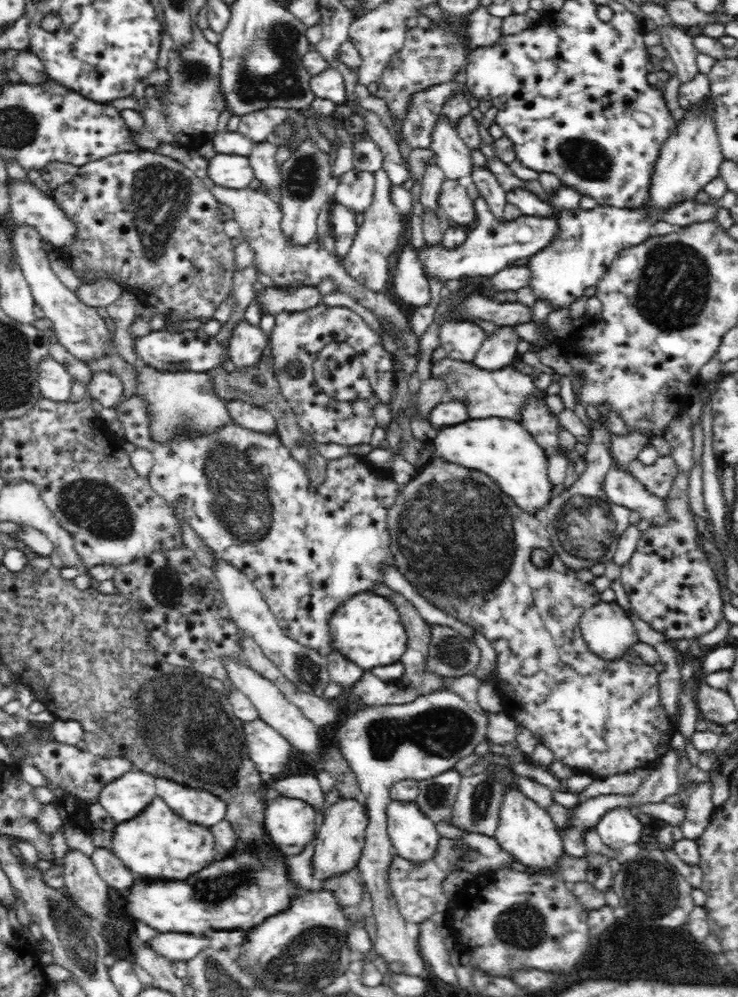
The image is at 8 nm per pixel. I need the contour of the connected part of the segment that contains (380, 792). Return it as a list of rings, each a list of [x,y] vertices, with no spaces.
[[[439,690],[420,696],[412,702],[364,707],[335,729],[335,738],[339,744],[339,752],[348,761],[350,768],[355,771],[356,784],[360,787],[363,810],[366,813],[364,844],[357,868],[372,899],[372,912],[378,930],[376,939],[372,943],[376,952],[384,958],[387,967],[394,974],[406,973],[424,977],[425,962],[420,956],[419,941],[406,931],[407,920],[402,916],[393,888],[390,887],[390,869],[393,867],[396,854],[387,831],[388,808],[393,801],[389,792],[394,784],[401,783],[402,780],[428,780],[454,769],[460,758],[470,756],[476,744],[486,741],[486,718],[470,708],[458,694],[450,690]]]

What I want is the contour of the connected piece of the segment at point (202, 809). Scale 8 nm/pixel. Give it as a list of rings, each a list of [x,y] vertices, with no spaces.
[[[156,778],[155,789],[156,794],[174,808],[174,812],[190,822],[214,826],[226,818],[226,801],[205,790],[194,790],[166,778]]]

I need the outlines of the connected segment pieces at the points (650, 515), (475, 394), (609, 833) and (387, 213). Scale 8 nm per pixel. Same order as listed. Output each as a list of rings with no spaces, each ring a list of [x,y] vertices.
[[[611,467],[602,478],[602,491],[606,495],[607,500],[610,500],[620,506],[626,506],[633,513],[640,513],[641,518],[650,523],[652,528],[666,528],[670,526],[670,511],[667,509],[665,499],[648,492],[644,485],[640,484],[632,474],[625,474],[616,468]]]
[[[445,357],[432,366],[432,375],[442,374],[446,370],[455,370],[457,379],[450,386],[452,398],[458,397],[466,401],[466,405],[470,408],[470,419],[472,418],[508,418],[514,421],[519,420],[519,405],[523,402],[523,397],[535,388],[533,384],[533,375],[520,372],[513,366],[504,366],[504,368],[496,368],[496,370],[488,370],[480,368],[480,366],[464,361],[457,361]]]
[[[628,806],[608,808],[598,818],[594,828],[604,844],[616,849],[636,844],[644,830],[642,822],[628,809]]]
[[[383,169],[375,172],[376,190],[370,206],[363,211],[363,223],[358,226],[350,248],[344,254],[343,266],[345,271],[359,285],[374,291],[375,293],[385,290],[386,282],[390,278],[388,268],[388,256],[398,248],[398,240],[402,237],[402,225],[399,224],[400,214],[390,202],[391,180]]]

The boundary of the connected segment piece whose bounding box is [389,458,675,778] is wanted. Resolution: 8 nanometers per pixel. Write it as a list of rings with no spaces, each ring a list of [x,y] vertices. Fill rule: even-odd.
[[[434,458],[430,466],[419,472],[414,480],[406,484],[402,496],[396,499],[389,510],[390,533],[394,534],[391,540],[391,548],[399,563],[399,570],[432,604],[442,609],[447,614],[454,616],[464,624],[475,628],[478,632],[490,641],[492,648],[496,651],[495,678],[497,686],[503,699],[503,712],[516,719],[520,726],[528,728],[540,743],[543,743],[554,755],[554,760],[560,761],[575,769],[577,772],[588,774],[594,778],[605,778],[613,774],[631,772],[634,769],[644,769],[650,767],[670,748],[669,740],[675,733],[672,730],[668,715],[661,705],[659,693],[659,676],[654,669],[654,664],[648,664],[642,660],[636,651],[627,652],[620,660],[607,663],[598,656],[592,654],[586,643],[583,642],[579,631],[579,618],[595,604],[600,602],[600,592],[590,583],[580,581],[576,578],[575,572],[564,565],[564,561],[557,557],[550,534],[546,531],[545,524],[542,524],[537,515],[532,515],[522,510],[518,505],[506,500],[507,496],[502,496],[502,491],[494,486],[490,478],[480,473],[450,464],[444,460]],[[534,548],[546,548],[552,554],[552,562],[548,568],[540,570],[530,564],[530,552]]]

